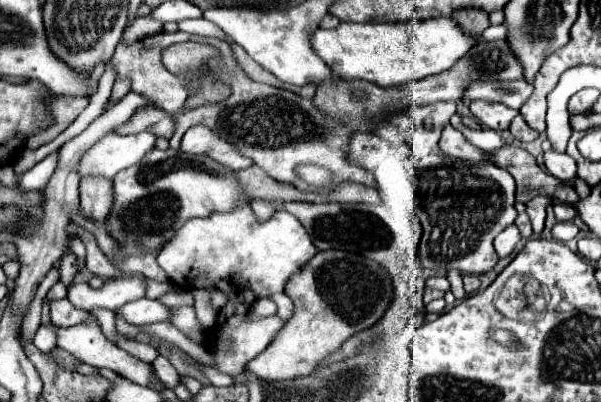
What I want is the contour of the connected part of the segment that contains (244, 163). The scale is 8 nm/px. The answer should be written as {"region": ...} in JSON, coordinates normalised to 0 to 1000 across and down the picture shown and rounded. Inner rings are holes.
{"region":[[[324,311],[311,321],[301,346],[301,376],[318,386],[344,386],[354,400],[364,400],[371,415],[398,425],[421,410],[418,396],[404,391],[381,351],[371,351],[361,331],[338,311]]]}

